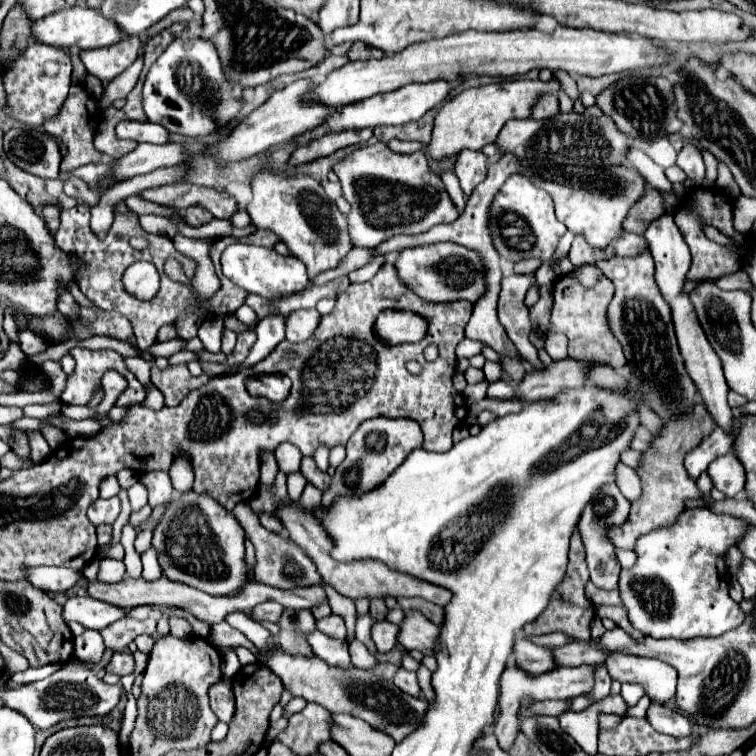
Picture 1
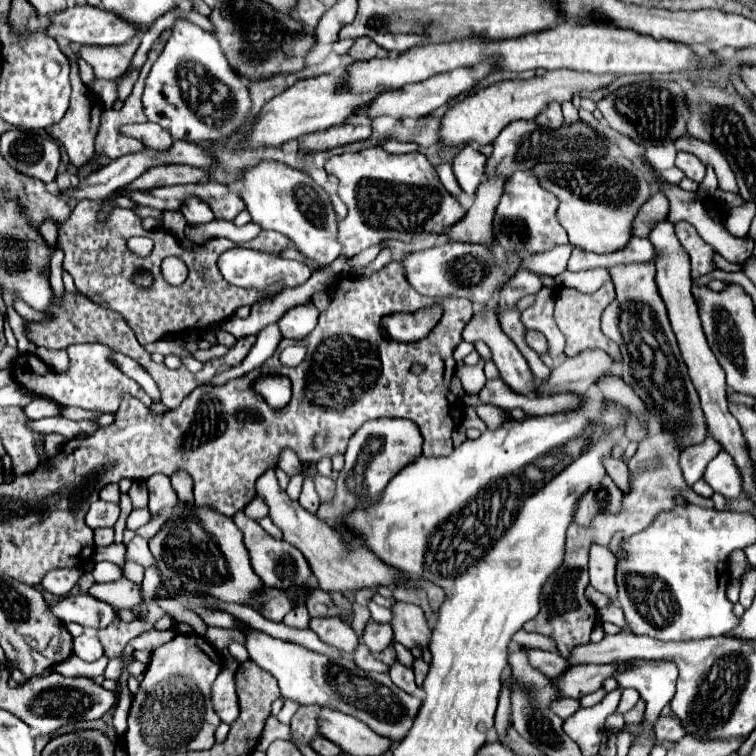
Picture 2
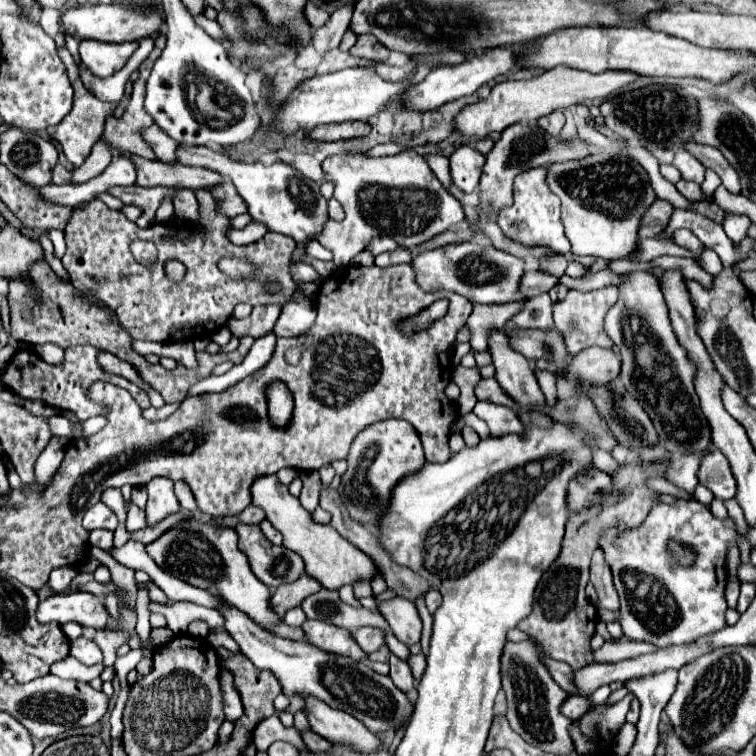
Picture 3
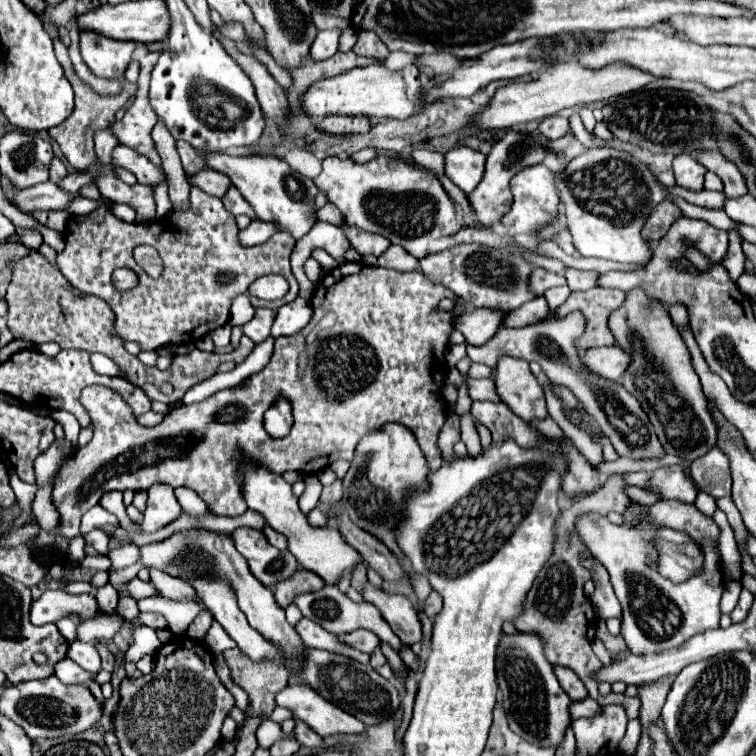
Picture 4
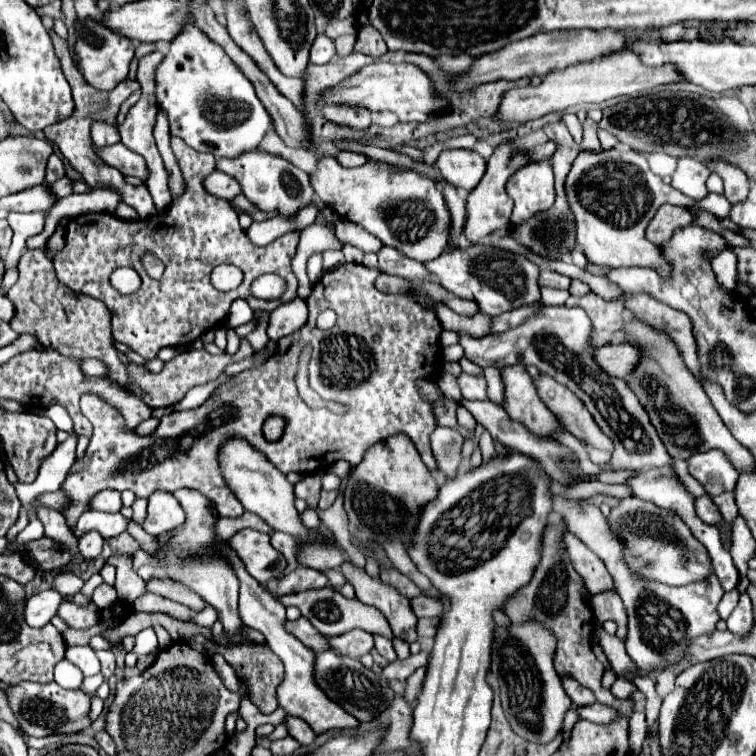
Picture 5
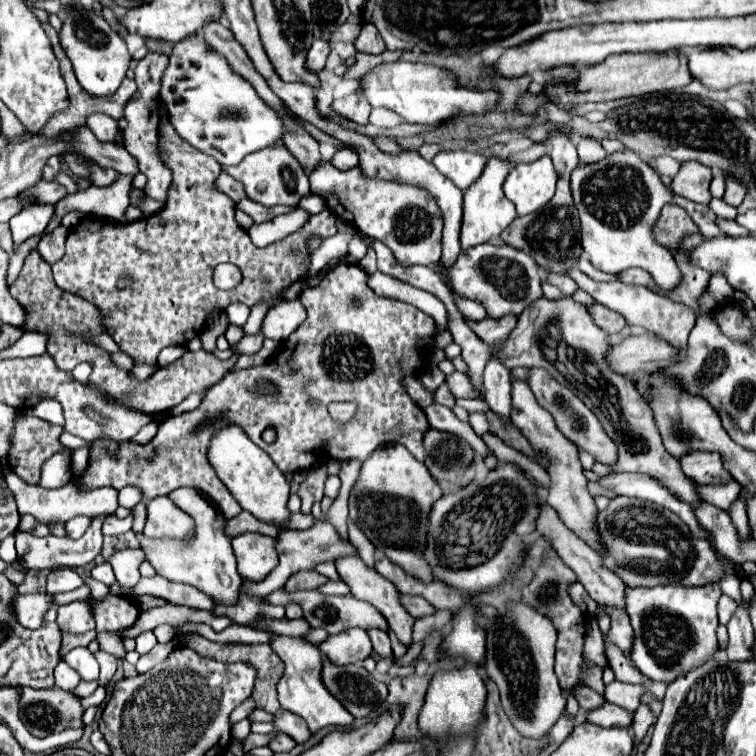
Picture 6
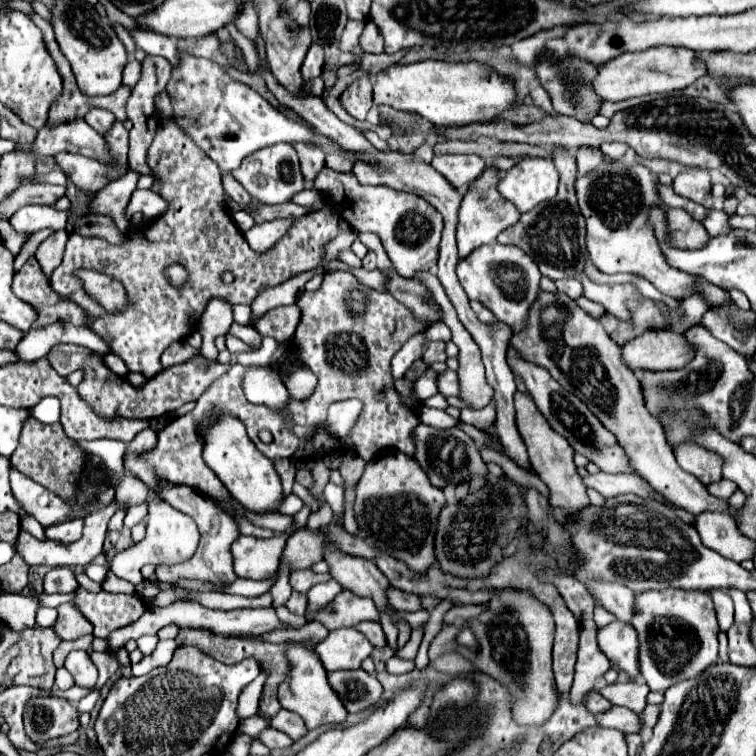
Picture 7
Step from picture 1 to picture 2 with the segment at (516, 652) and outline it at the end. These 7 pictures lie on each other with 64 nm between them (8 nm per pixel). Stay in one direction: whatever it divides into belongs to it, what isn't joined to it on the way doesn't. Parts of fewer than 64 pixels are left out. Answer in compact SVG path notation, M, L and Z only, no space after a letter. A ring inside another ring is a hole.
M524 648L524 652L532 668L540 670L548 678L558 678L568 668L566 660L556 652L544 652L544 650L534 650L534 648Z

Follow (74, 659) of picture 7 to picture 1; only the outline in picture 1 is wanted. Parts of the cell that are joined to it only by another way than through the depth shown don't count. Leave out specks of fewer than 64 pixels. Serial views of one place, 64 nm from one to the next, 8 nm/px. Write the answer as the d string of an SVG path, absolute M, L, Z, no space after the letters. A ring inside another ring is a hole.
M86 630L74 638L74 656L84 662L100 662L106 646L98 630Z

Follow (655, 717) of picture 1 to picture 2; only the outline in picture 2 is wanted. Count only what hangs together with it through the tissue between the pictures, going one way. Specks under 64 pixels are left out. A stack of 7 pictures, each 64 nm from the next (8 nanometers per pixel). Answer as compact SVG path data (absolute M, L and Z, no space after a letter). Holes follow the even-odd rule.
M660 714L654 722L654 732L660 740L672 740L672 738L682 738L686 736L684 726L680 724L680 720L676 720L676 716L672 714Z

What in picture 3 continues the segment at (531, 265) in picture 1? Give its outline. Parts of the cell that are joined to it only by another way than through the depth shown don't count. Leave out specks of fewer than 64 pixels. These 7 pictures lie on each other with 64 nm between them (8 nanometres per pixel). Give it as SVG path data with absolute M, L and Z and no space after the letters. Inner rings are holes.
M556 252L556 254L550 254L550 256L542 256L540 258L540 270L552 272L554 276L562 276L566 272L570 256L572 256L572 252L568 252L568 254Z

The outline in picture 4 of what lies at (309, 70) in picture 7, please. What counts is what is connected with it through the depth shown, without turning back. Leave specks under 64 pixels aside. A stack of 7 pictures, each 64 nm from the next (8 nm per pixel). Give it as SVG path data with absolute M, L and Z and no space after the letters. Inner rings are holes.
M332 28L332 30L320 30L314 38L314 44L310 48L312 58L314 60L326 60L332 54L336 54L338 50L338 40L340 40L342 30L340 28Z

